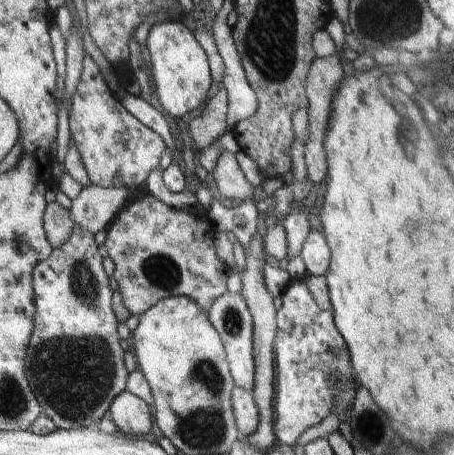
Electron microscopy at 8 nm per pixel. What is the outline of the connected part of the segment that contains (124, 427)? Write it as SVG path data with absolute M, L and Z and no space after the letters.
M125 390L113 399L109 412L119 432L134 437L149 437L153 413L145 400Z

